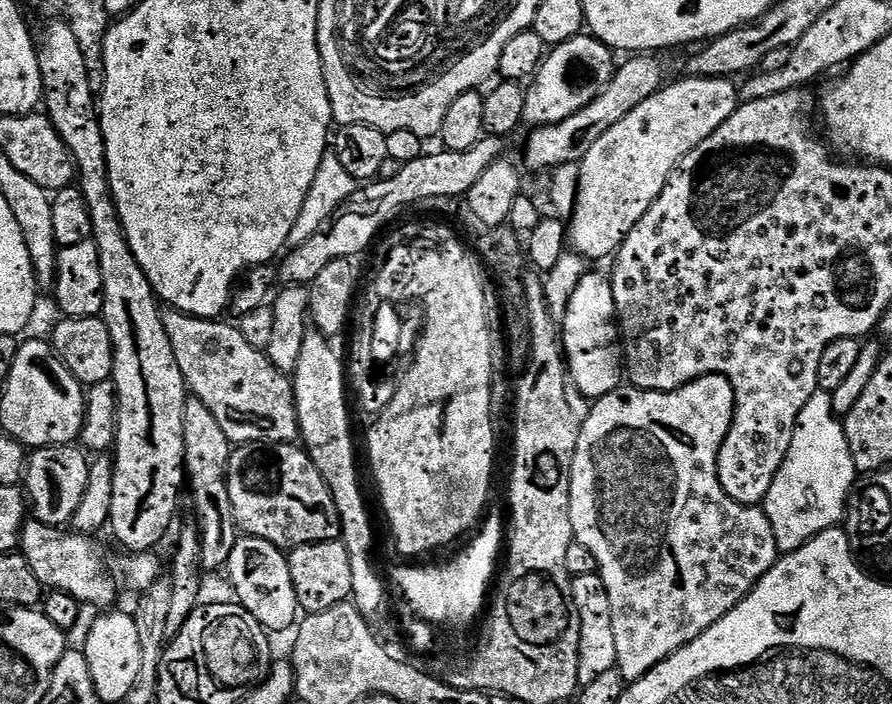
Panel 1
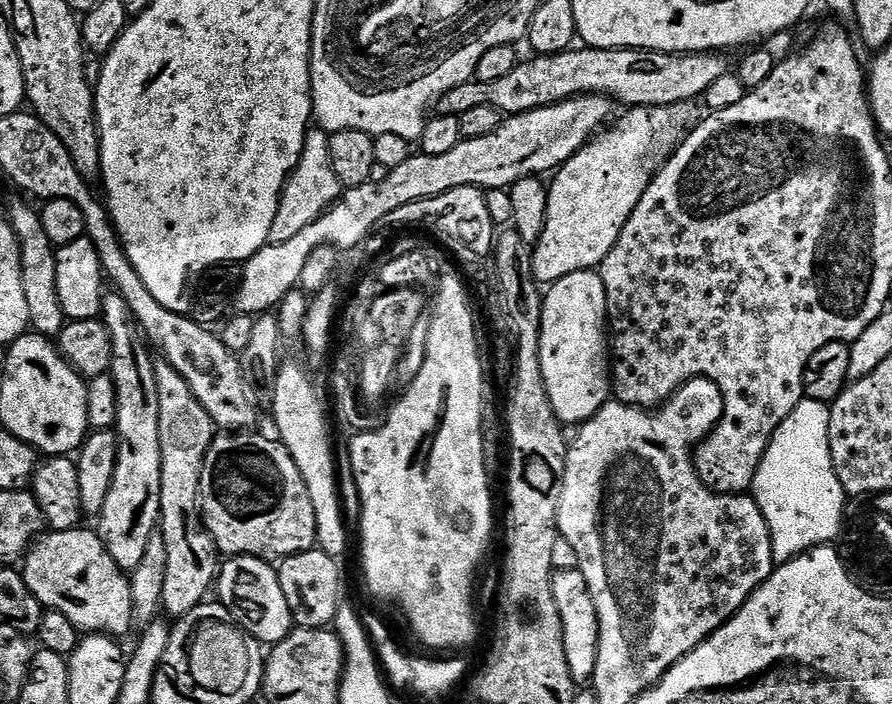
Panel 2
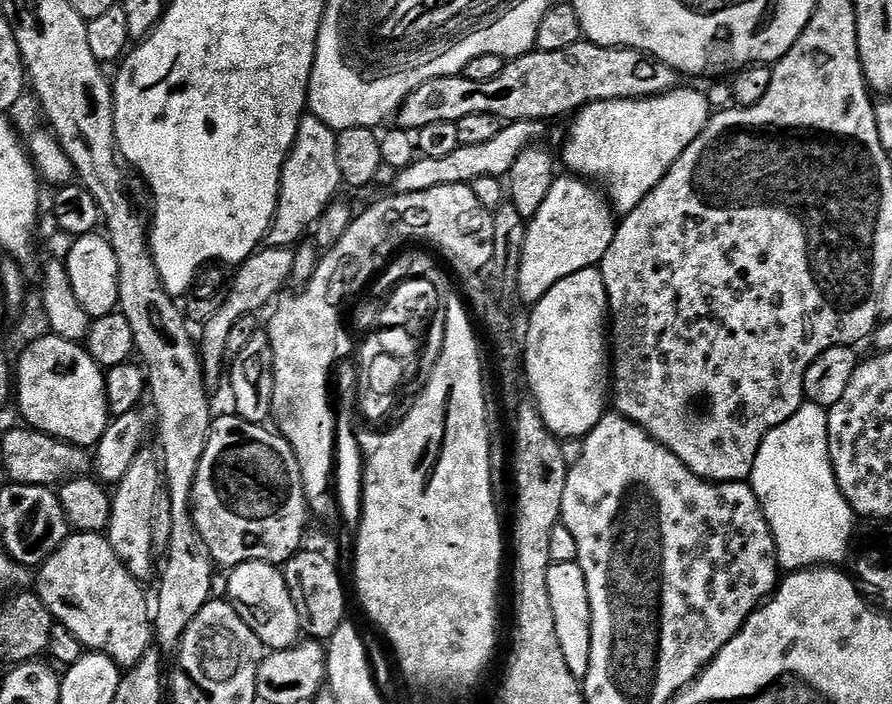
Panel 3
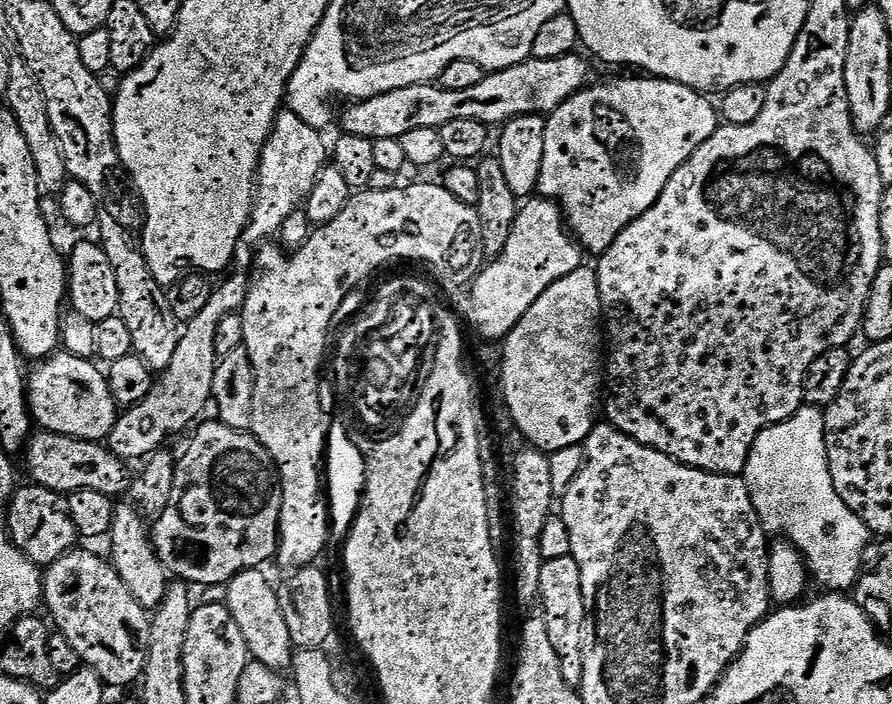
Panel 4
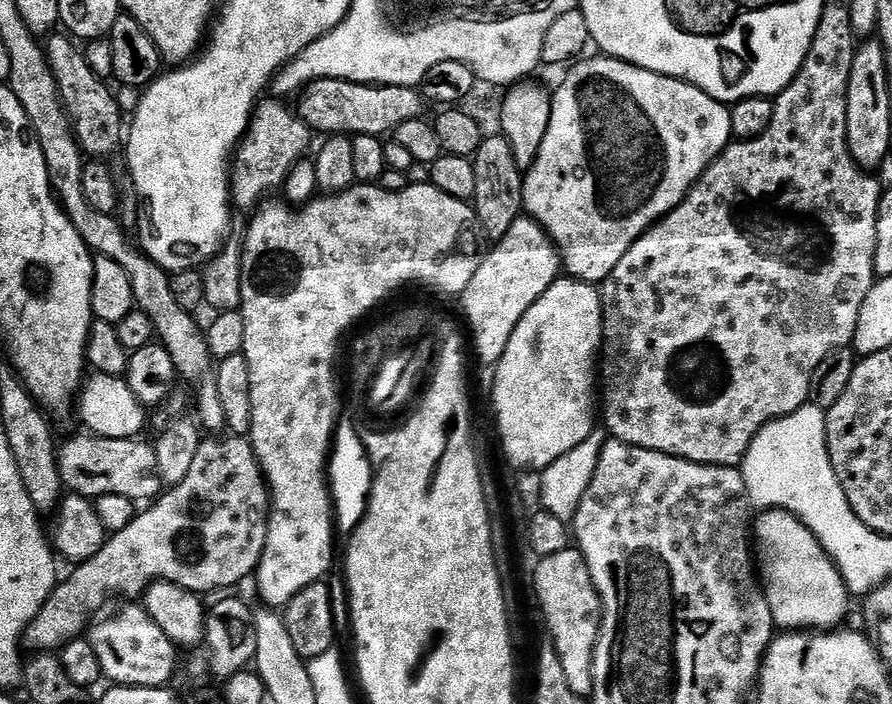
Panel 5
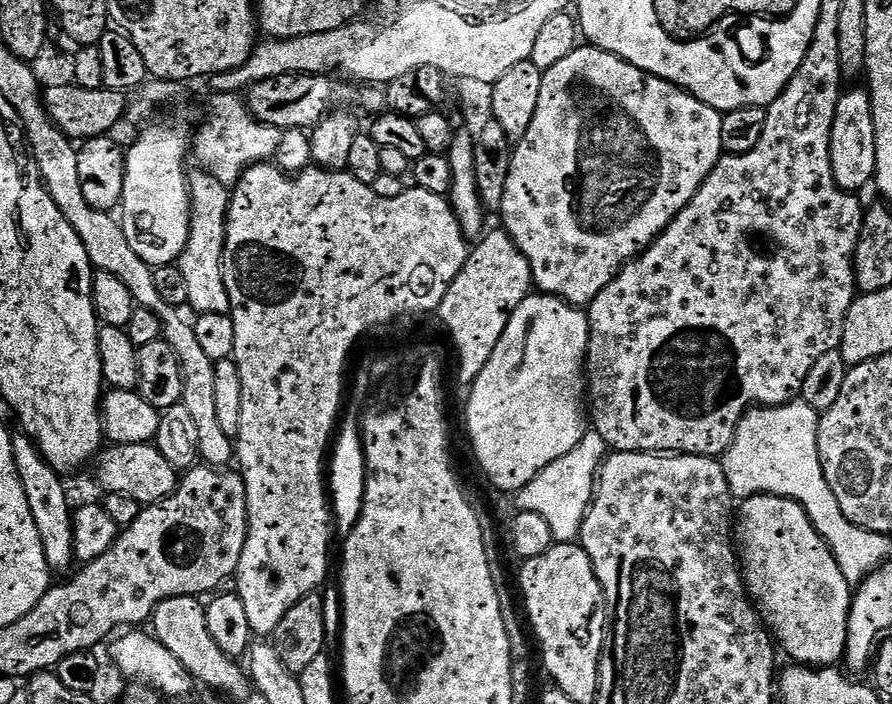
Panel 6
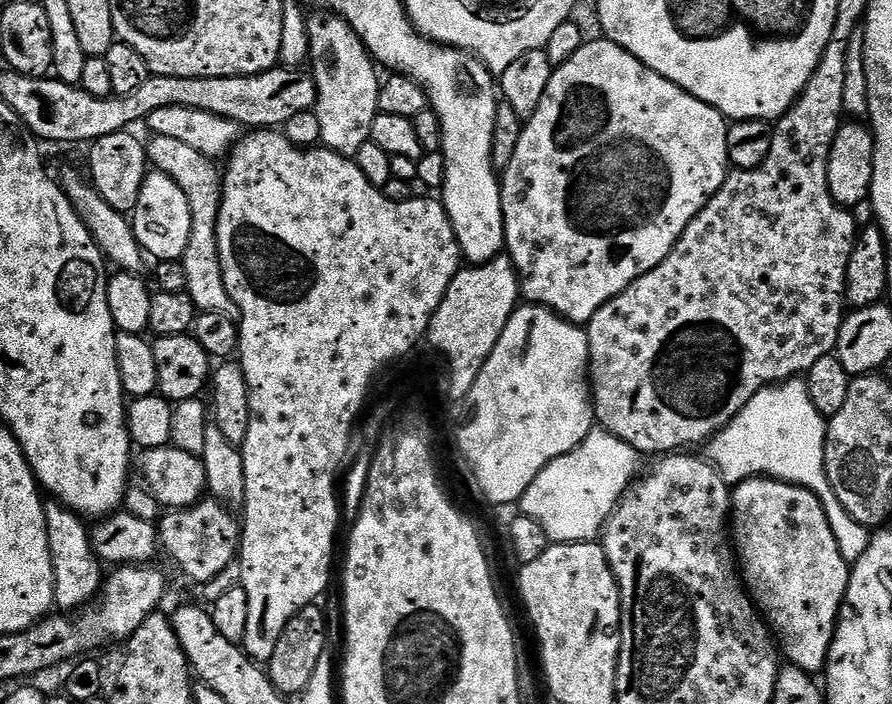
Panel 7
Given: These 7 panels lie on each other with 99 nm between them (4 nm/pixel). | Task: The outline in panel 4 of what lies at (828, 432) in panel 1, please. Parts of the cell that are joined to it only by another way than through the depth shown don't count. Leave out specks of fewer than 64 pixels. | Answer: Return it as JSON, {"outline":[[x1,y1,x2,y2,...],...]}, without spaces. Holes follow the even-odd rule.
{"outline":[[819,407,799,408,788,420,763,428,752,444,742,479,748,485,748,493,752,495,752,504,760,516,760,523,769,533,781,532,784,535,781,537,799,550,815,583,817,580,825,584,828,590,848,590,855,585,862,575,860,559,864,556,870,533,862,518,854,515,834,490,826,454,824,414]]}

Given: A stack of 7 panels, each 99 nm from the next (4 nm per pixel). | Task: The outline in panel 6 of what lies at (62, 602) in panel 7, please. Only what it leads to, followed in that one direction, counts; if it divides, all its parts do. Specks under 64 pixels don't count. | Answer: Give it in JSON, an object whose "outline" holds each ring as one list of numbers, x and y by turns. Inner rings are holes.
{"outline":[[13,435,12,445,18,474,22,478,22,486,26,490,26,498,30,502,30,514,34,514,34,522,38,526,38,534,42,538,42,550,46,554,48,567,56,574,68,571,71,573,72,564,77,563,73,528,74,508,68,505,68,492,64,489,63,482,60,481,63,480,61,473,55,472,44,461,44,457,40,455,40,449,27,435]]}

